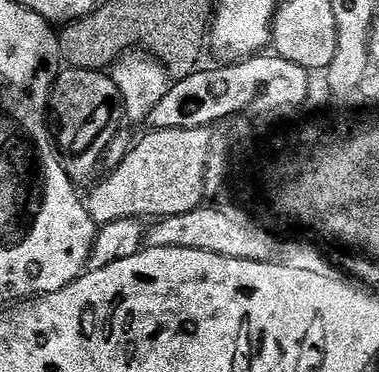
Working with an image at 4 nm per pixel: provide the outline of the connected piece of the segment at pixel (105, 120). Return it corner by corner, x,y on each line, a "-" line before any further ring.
72,67
59,71
52,96
52,116
58,119
58,128
62,131
57,133
56,147
64,157
66,172
71,180
95,179
94,171
98,163
103,163
106,147
116,134
115,129
110,127
117,122
118,114
120,118
118,88
105,71

